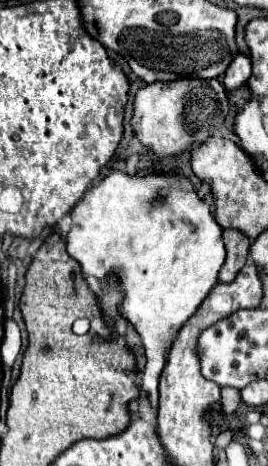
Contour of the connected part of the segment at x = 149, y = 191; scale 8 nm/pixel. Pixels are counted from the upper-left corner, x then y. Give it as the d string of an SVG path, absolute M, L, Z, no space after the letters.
M111 171L97 187L91 187L83 199L73 207L71 211L71 219L73 219L73 225L67 233L67 253L81 265L81 273L83 277L89 277L93 275L101 285L111 277L115 275L117 277L117 283L121 285L121 291L123 291L123 301L119 305L119 313L123 319L127 319L135 329L137 333L141 335L141 341L143 341L143 347L145 347L145 353L147 353L147 365L145 365L145 371L143 371L143 381L141 381L141 387L143 391L147 393L147 399L149 399L149 405L151 405L151 411L157 413L157 385L159 385L159 375L161 375L161 369L165 365L165 351L171 347L173 339L177 337L179 329L185 325L185 321L199 309L199 305L203 303L203 299L207 297L207 293L213 289L213 285L217 285L217 275L225 263L225 245L223 245L223 229L221 225L215 221L215 217L211 217L211 211L209 211L209 205L197 197L191 181L183 175L177 175L177 173L151 173L151 175L145 175L145 177L131 177L127 173L121 173L121 171Z

